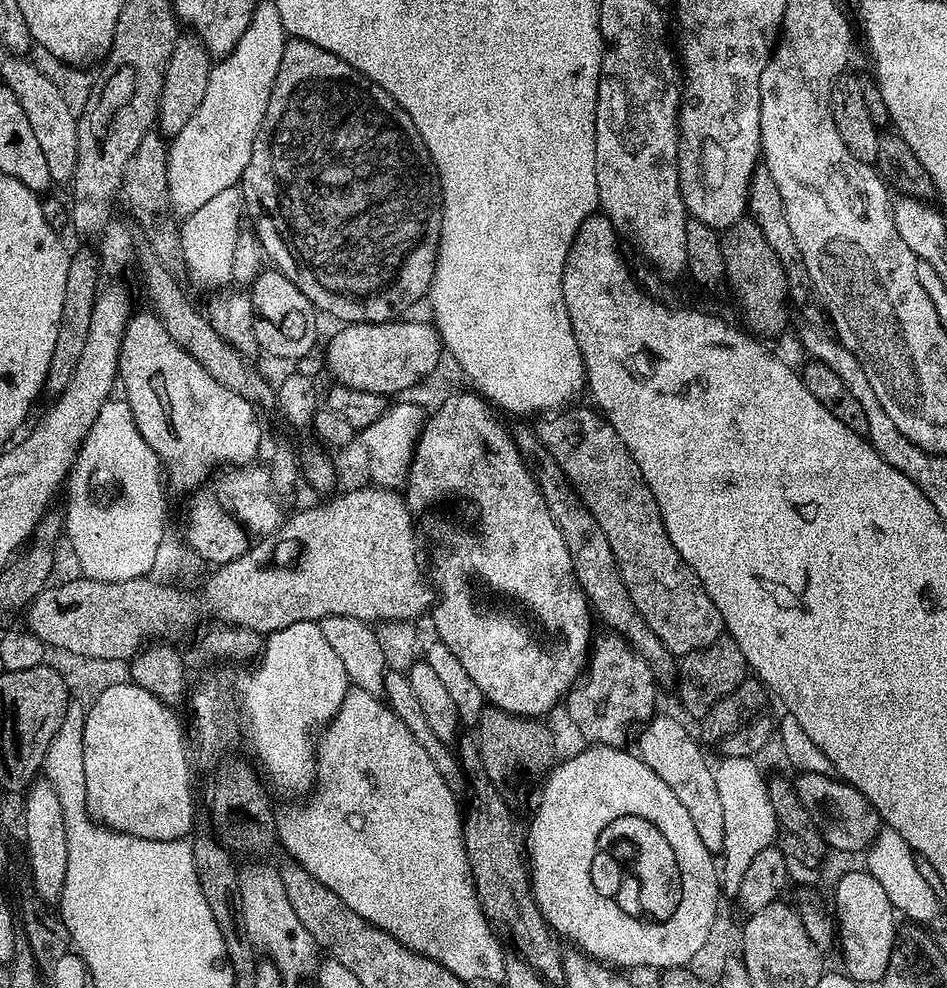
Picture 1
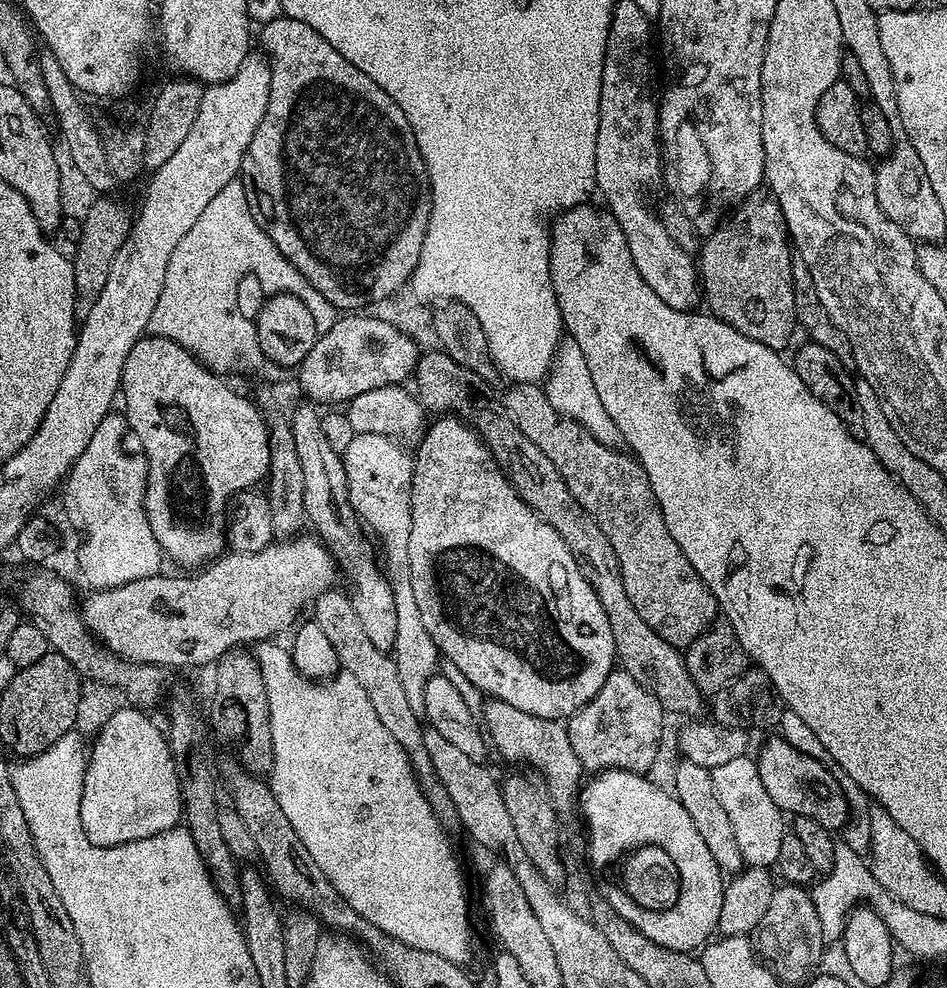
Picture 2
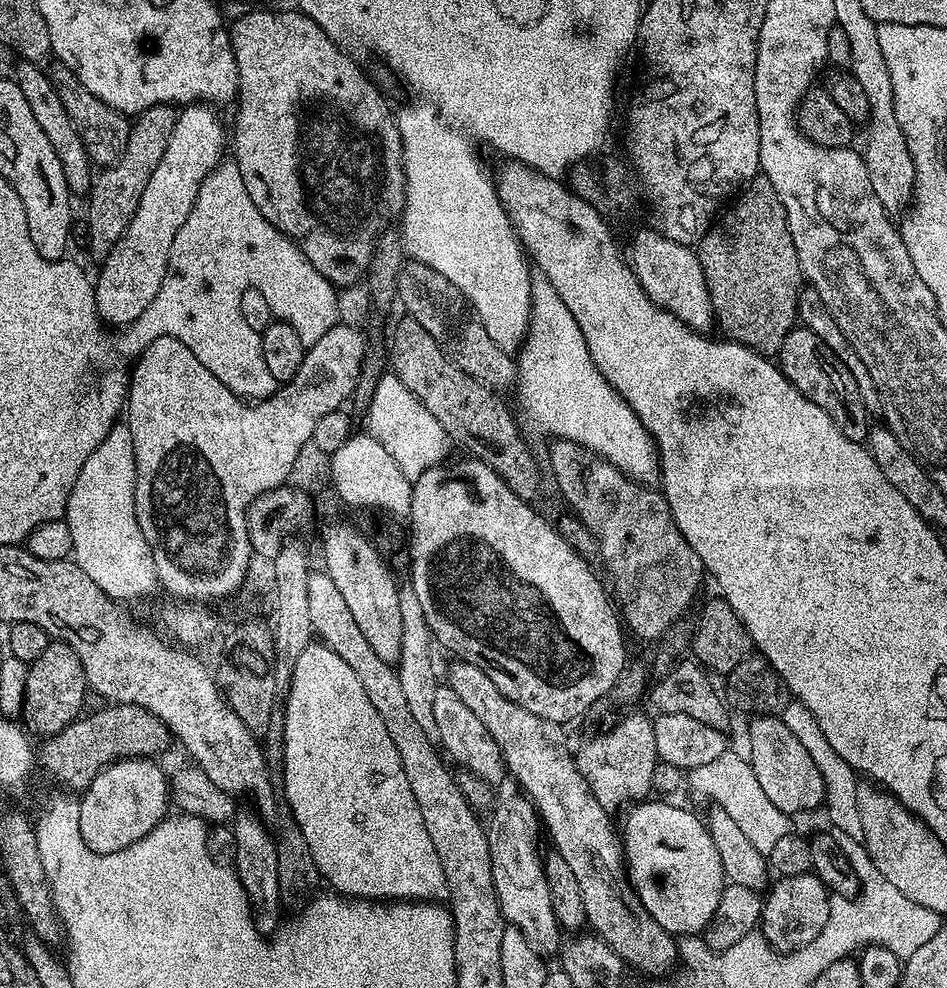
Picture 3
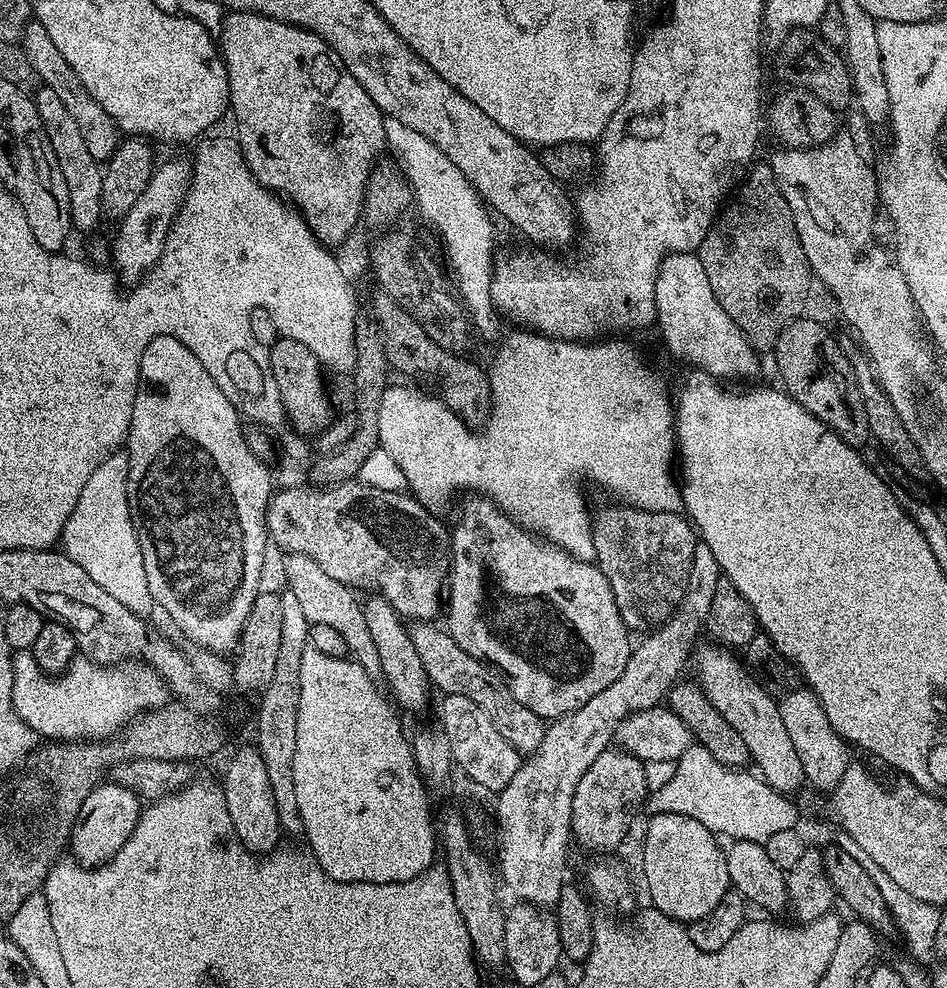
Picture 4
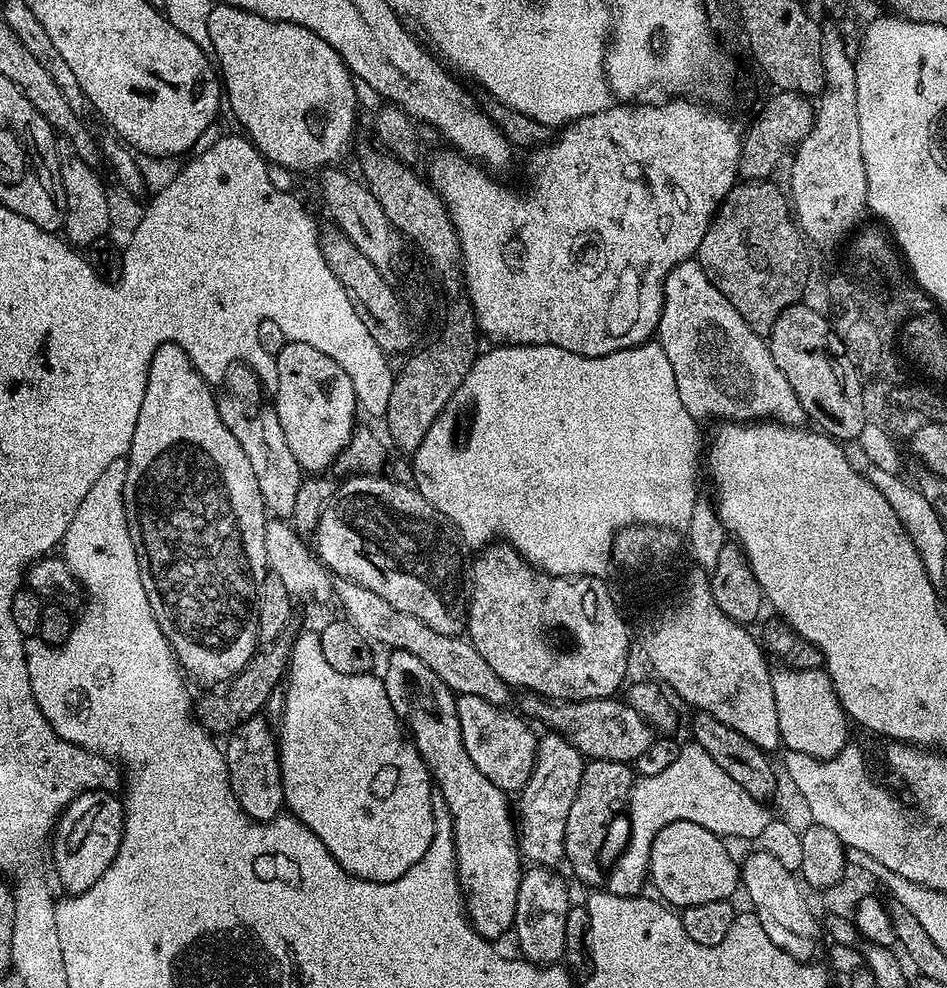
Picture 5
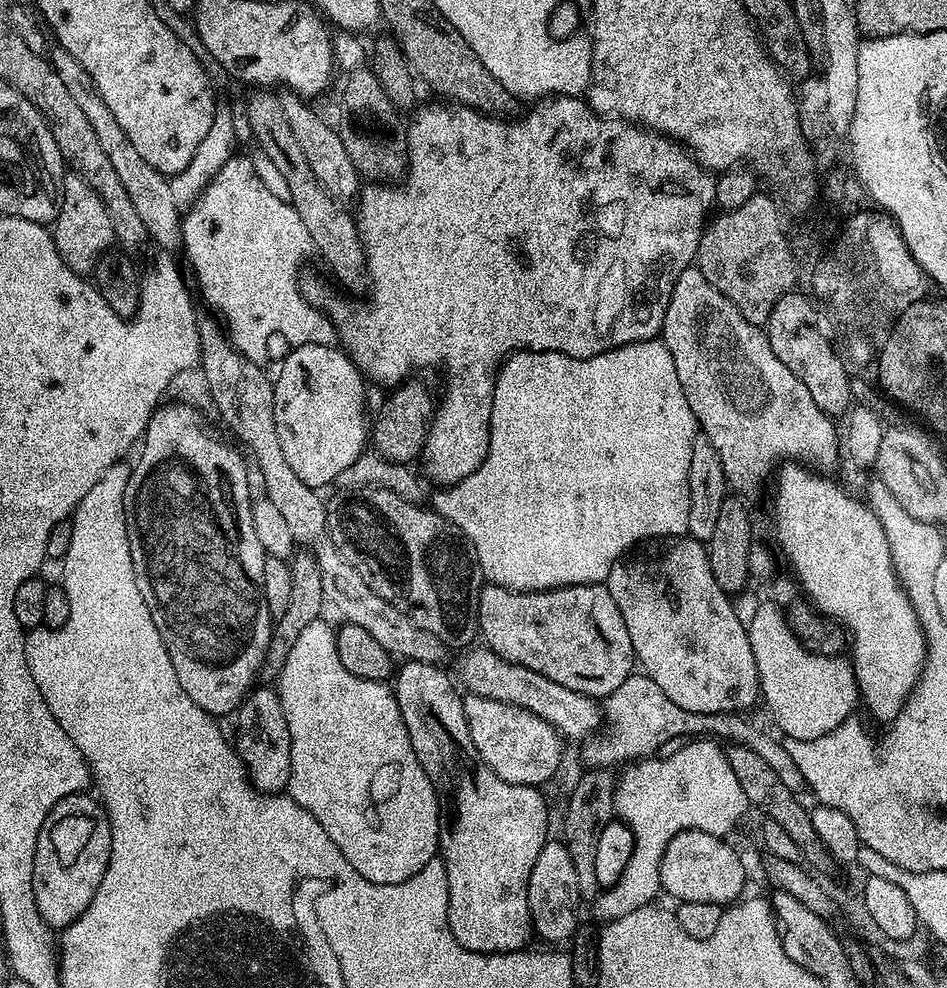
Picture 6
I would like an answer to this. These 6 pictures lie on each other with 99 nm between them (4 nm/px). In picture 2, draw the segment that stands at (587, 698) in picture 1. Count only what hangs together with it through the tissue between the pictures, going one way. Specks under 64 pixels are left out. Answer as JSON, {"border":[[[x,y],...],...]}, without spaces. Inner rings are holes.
{"border":[[[613,670],[595,698],[567,717],[566,727],[581,769],[588,771],[589,768],[592,774],[607,772],[609,768],[648,774],[660,756],[664,719],[665,710],[650,690],[642,687],[630,673]]]}

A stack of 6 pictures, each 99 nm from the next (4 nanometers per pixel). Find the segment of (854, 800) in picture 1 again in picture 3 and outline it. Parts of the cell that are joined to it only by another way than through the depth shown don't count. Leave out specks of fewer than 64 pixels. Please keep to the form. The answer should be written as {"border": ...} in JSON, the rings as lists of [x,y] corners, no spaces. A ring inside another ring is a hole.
{"border":[[[753,715],[749,720],[752,721],[748,724],[746,759],[752,765],[766,798],[770,798],[778,810],[789,814],[819,809],[824,802],[822,774],[818,774],[818,766],[814,766],[814,758],[810,758],[802,742],[786,730],[785,721],[780,716]]]}

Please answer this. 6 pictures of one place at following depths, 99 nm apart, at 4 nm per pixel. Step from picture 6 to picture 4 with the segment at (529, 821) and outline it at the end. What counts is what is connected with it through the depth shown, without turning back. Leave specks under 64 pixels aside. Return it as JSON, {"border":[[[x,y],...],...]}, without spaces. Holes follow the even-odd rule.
{"border":[[[372,594],[369,597],[368,601],[363,601],[362,607],[366,618],[366,630],[370,630],[371,636],[374,637],[374,646],[378,650],[380,676],[388,683],[393,696],[391,699],[397,705],[400,703],[408,712],[420,712],[428,704],[430,681],[422,666],[422,658],[418,658],[418,650],[414,650],[414,642],[408,633],[409,625],[383,596]]]}

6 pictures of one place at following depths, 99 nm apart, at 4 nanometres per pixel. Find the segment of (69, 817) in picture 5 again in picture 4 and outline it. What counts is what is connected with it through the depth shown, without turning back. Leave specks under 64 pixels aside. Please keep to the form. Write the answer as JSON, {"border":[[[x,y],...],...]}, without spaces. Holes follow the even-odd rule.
{"border":[[[111,782],[101,783],[99,788],[92,791],[90,798],[82,802],[82,810],[76,825],[72,827],[70,852],[76,863],[85,868],[99,868],[102,864],[109,864],[114,854],[126,846],[130,834],[134,834],[141,811],[142,801],[135,792]]]}

